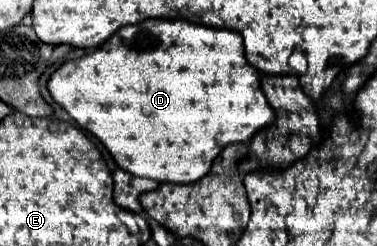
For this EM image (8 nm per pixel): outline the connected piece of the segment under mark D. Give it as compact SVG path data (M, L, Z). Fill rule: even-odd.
M144 19L136 25L126 25L120 31L116 31L104 45L100 45L94 53L84 55L80 59L64 63L60 69L56 69L48 81L48 91L52 99L62 105L70 117L88 133L98 137L104 147L110 151L114 161L120 169L136 175L154 179L158 183L196 183L196 179L202 179L208 171L212 161L220 155L220 151L230 143L246 143L260 131L260 127L268 127L276 115L272 115L272 107L268 107L268 101L264 99L264 93L260 91L260 77L258 71L246 61L244 55L244 43L240 39L238 31L224 31L214 27L204 27L198 23L190 23L186 19Z

